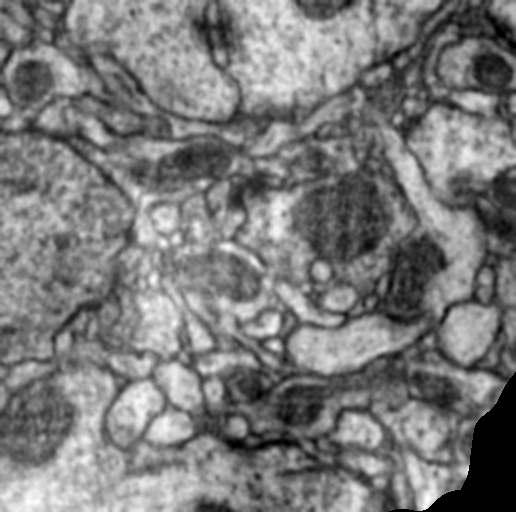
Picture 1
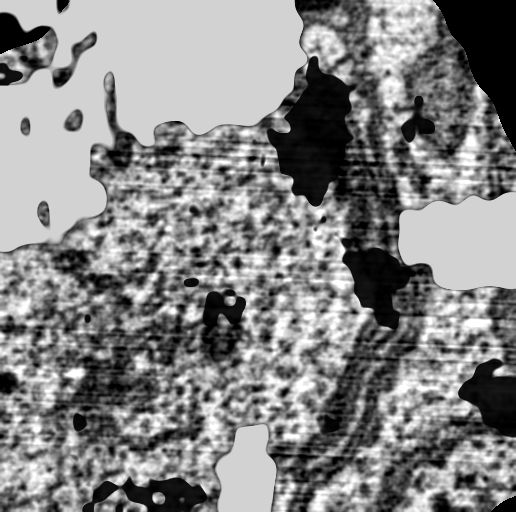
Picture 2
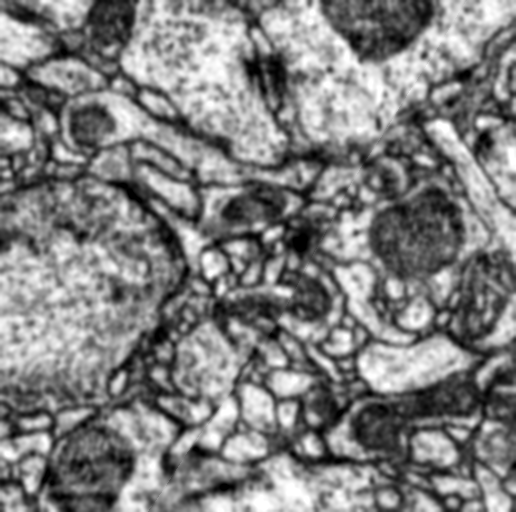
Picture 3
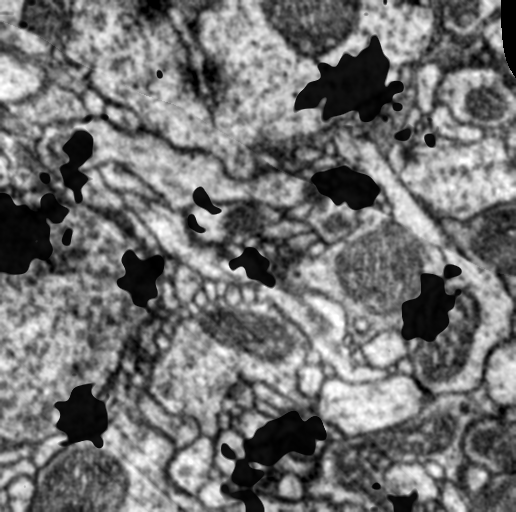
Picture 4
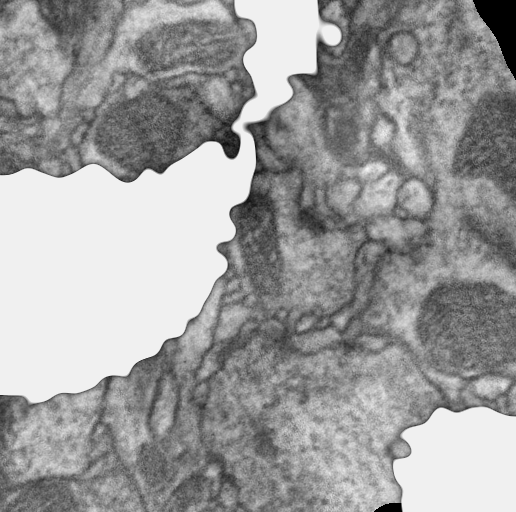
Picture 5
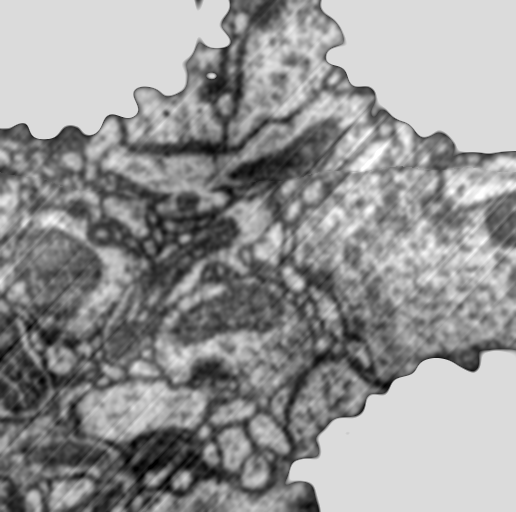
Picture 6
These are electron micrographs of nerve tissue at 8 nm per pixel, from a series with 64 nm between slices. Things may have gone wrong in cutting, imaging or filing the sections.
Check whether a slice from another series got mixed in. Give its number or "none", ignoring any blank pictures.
2

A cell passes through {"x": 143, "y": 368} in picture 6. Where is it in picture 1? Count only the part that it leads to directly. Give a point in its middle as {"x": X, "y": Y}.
{"x": 268, "y": 324}

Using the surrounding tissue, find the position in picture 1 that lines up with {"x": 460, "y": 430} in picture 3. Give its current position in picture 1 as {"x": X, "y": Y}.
{"x": 388, "y": 412}

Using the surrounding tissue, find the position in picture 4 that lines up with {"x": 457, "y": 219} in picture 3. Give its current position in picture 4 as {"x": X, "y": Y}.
{"x": 420, "y": 254}

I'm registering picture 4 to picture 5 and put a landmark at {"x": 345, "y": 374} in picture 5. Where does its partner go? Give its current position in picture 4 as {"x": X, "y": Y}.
{"x": 85, "y": 361}

